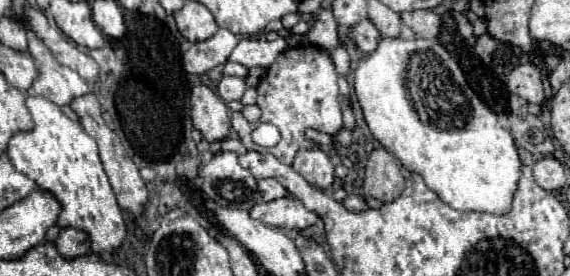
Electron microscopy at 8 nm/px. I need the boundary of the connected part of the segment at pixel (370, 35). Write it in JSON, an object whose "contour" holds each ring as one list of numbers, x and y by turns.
{"contour":[[364,18,362,22,358,22,358,24,354,24,354,26,348,28,348,38,350,38,364,54,368,54,368,52,372,52,372,50,376,48,376,44,378,44,378,40,380,40,380,32,376,30,376,26,374,26,368,18]]}

